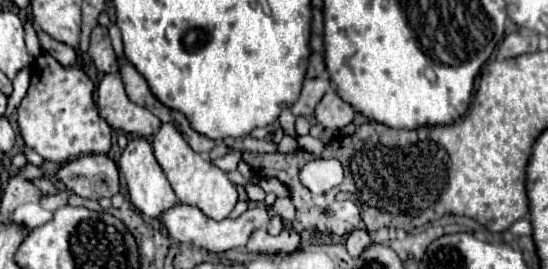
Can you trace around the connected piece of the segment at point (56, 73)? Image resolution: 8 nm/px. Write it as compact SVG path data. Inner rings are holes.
M49 53L31 63L31 85L17 109L19 133L27 147L51 163L65 163L79 155L105 155L111 149L111 127L101 119L93 99L93 81L79 67L63 67ZM79 117L79 133L77 133Z

